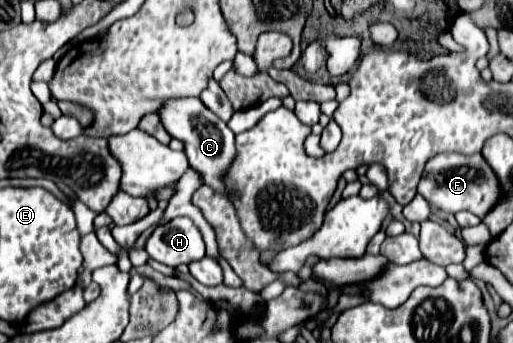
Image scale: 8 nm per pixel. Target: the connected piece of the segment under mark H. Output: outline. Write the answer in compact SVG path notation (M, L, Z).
M175 217L157 227L145 245L151 259L177 267L205 257L205 243L201 231L189 217Z

